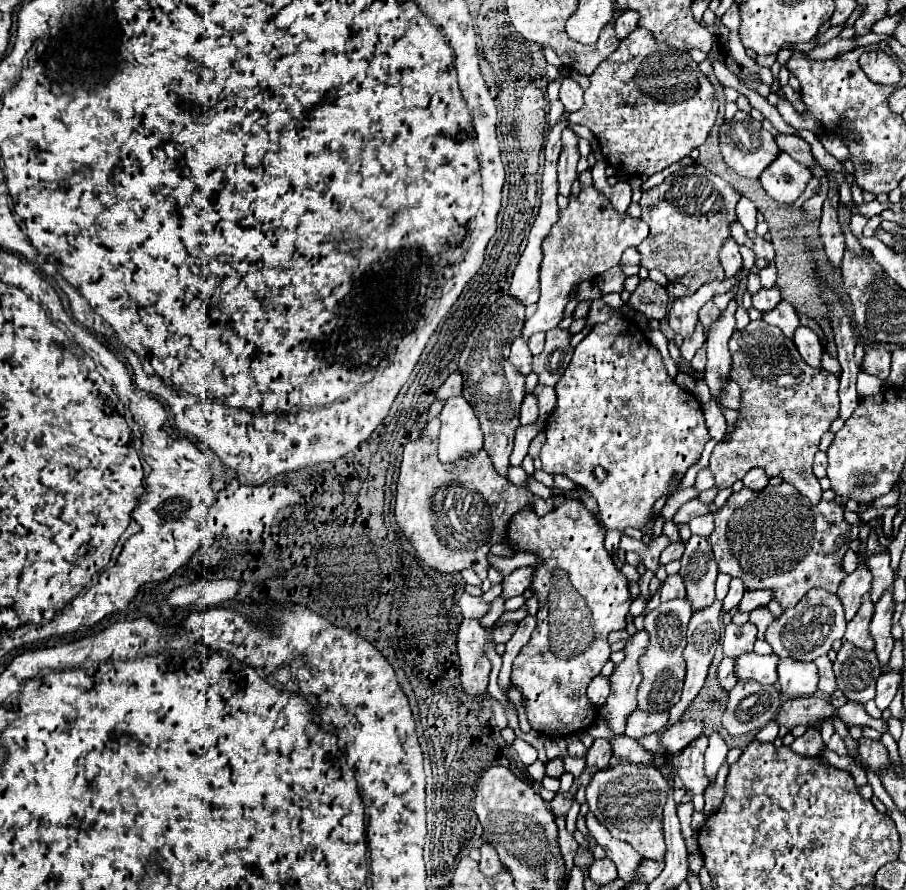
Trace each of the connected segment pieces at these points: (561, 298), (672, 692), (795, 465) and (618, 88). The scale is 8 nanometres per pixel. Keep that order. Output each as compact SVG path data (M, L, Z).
M593 186L581 188L577 198L569 198L569 206L559 214L559 222L551 228L547 242L543 242L541 296L535 314L525 320L523 340L535 332L547 332L555 328L563 318L571 288L577 282L595 278L607 268L619 264L623 250L629 246L639 246L647 234L647 224L631 218L629 214L617 214L609 200Z
M671 600L651 610L645 616L645 630L649 632L649 646L645 654L639 658L639 670L643 674L643 682L637 694L637 706L647 712L663 712L679 702L685 674L685 630L691 618L691 604L687 600Z
M763 320L749 322L745 330L735 332L729 342L733 364L731 364L731 380L735 380L741 388L741 408L739 418L731 432L725 436L723 442L717 442L709 470L715 478L715 488L731 488L735 480L741 480L743 474L751 468L763 468L769 478L779 476L803 496L807 496L813 504L821 500L821 486L817 476L811 470L813 456L819 450L821 436L829 430L831 422L839 416L839 378L829 374L823 368L811 368L803 362L801 354L797 352L791 338L787 338L779 328L765 324Z
M637 28L621 40L619 48L595 68L589 80L591 86L585 92L585 104L569 116L569 122L587 126L597 136L603 158L613 168L625 170L629 176L651 176L681 160L705 142L711 126L715 124L719 104L709 78L699 70L687 52L655 42L649 30Z

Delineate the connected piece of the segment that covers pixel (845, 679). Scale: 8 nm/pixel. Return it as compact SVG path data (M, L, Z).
M843 642L833 662L839 690L845 698L855 702L867 702L875 696L875 682L881 676L881 666L875 652L859 650L851 642Z

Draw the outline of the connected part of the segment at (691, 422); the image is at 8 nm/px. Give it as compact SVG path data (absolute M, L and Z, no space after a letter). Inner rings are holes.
M613 314L603 324L595 324L577 344L565 374L555 386L555 392L557 402L545 426L547 442L539 452L543 470L549 474L563 474L577 486L589 490L597 498L605 528L623 532L627 526L641 528L647 524L647 516L655 500L669 492L673 476L683 476L689 466L701 458L703 446L709 440L709 430L697 398L675 384L663 366L659 350L643 338L629 318L619 314ZM595 466L603 466L607 470L607 478L603 482L593 478L591 470Z

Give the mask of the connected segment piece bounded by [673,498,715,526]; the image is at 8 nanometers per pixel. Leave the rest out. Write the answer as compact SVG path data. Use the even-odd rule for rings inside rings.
M693 498L693 500L689 500L687 504L683 504L683 506L677 510L677 514L673 516L673 522L675 522L677 526L683 526L683 524L687 524L691 518L701 516L701 514L707 514L707 512L715 512L715 506L713 506L713 504L711 504L711 506L703 506L697 498Z

